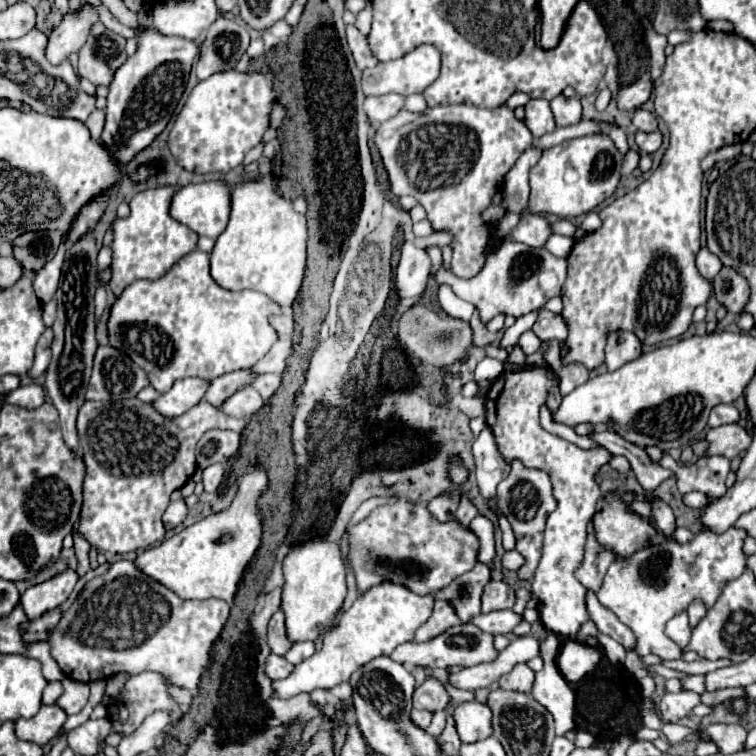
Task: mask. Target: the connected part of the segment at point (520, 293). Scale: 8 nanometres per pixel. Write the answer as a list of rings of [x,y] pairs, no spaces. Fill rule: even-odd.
[[[502,242],[498,244],[488,260],[482,272],[470,280],[462,280],[442,266],[436,274],[438,284],[448,284],[456,296],[460,296],[466,302],[472,302],[480,314],[480,320],[488,324],[494,316],[526,316],[532,310],[540,310],[548,298],[558,296],[560,288],[566,280],[566,260],[552,256],[546,248],[530,248],[526,244],[518,242]]]

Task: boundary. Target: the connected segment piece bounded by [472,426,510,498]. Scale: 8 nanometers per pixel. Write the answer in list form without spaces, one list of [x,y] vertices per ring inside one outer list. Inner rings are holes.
[[[488,426],[476,438],[476,442],[472,446],[472,454],[474,454],[480,492],[484,498],[494,498],[498,482],[508,476],[510,466],[502,460],[502,454],[498,452],[492,430]]]

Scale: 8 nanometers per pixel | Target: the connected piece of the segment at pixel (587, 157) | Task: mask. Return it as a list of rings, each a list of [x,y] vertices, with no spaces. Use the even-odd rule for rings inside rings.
[[[608,134],[572,138],[544,150],[538,164],[530,170],[530,214],[552,214],[576,218],[592,212],[600,202],[610,198],[620,182],[624,154]]]

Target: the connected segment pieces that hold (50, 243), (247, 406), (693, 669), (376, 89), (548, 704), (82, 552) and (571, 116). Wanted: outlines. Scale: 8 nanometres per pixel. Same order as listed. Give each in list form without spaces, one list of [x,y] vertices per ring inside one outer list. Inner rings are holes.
[[[58,230],[26,232],[12,242],[14,258],[24,266],[24,270],[38,272],[46,262],[54,258],[60,240],[62,240],[62,234]]]
[[[246,386],[222,404],[222,412],[236,418],[252,418],[266,406],[268,402],[258,392],[252,392],[252,386]]]
[[[682,658],[680,660],[668,660],[668,662],[664,662],[664,666],[680,670],[680,672],[686,672],[686,674],[706,674],[706,672],[724,668],[726,664],[734,664],[734,662],[732,660],[696,660],[696,662],[684,662]]]
[[[424,44],[398,60],[380,62],[374,68],[366,68],[362,72],[362,90],[366,96],[382,96],[390,92],[408,96],[408,94],[424,92],[424,88],[428,88],[438,78],[438,74],[440,74],[440,52],[434,46]]]
[[[550,632],[540,644],[544,668],[536,674],[532,696],[554,716],[556,734],[562,736],[566,730],[574,728],[574,692],[556,666],[558,648],[560,640],[554,636],[554,632]]]
[[[78,524],[74,526],[72,530],[72,538],[74,538],[74,550],[76,550],[76,558],[78,558],[78,576],[84,576],[88,570],[90,570],[90,564],[88,564],[88,540],[84,536],[78,536]]]
[[[560,94],[550,102],[550,106],[552,106],[552,112],[554,112],[558,126],[574,126],[582,118],[582,104],[578,96],[564,98]]]

